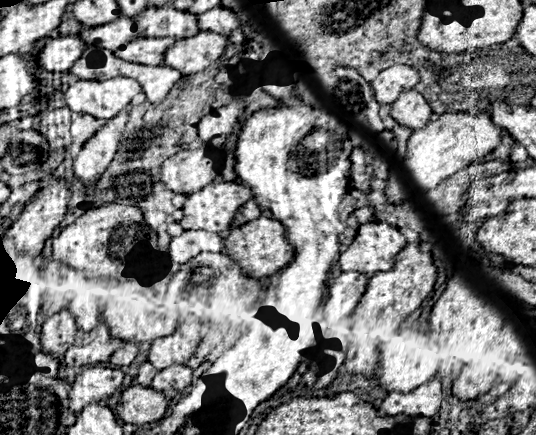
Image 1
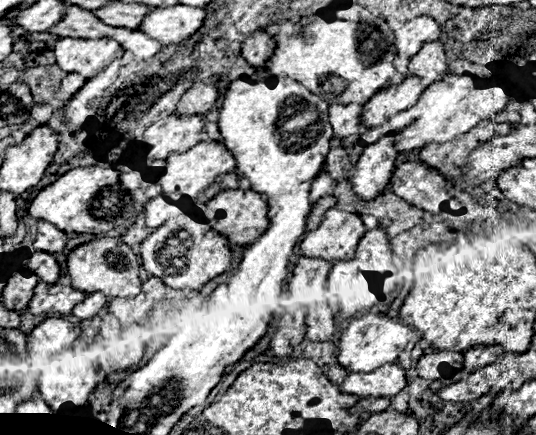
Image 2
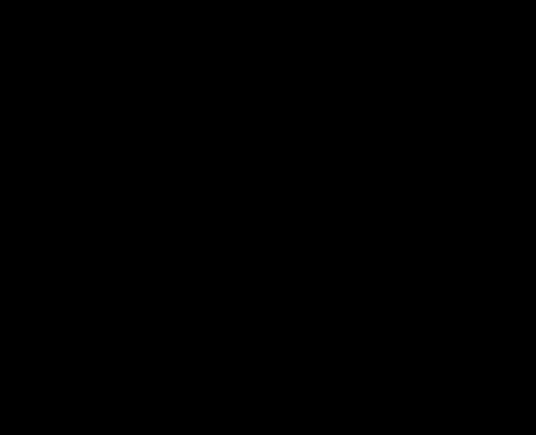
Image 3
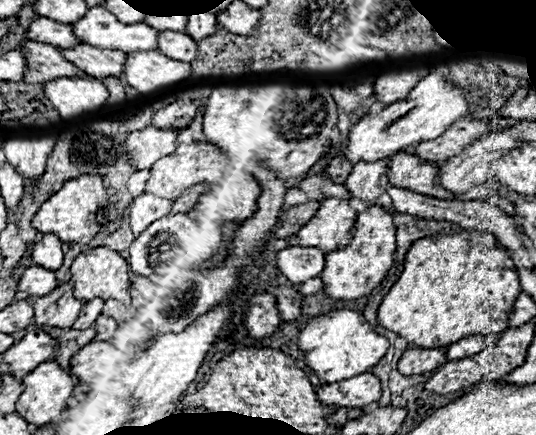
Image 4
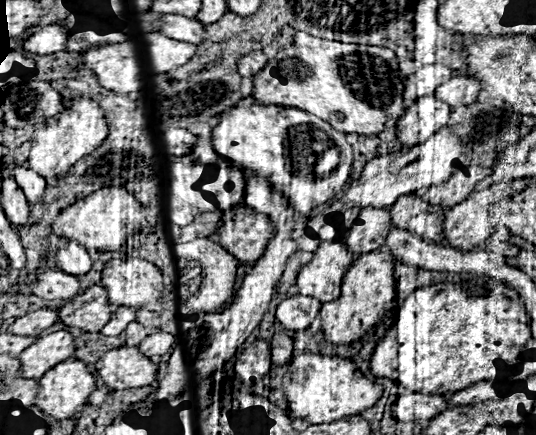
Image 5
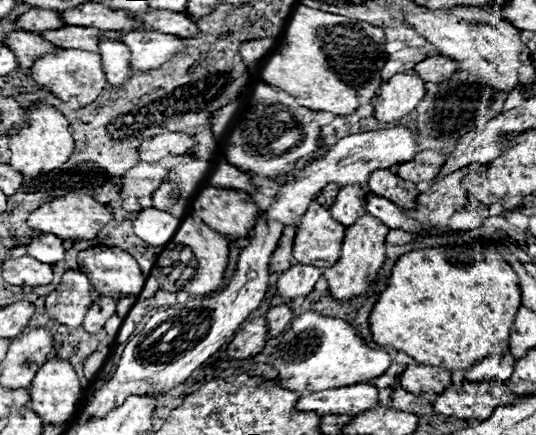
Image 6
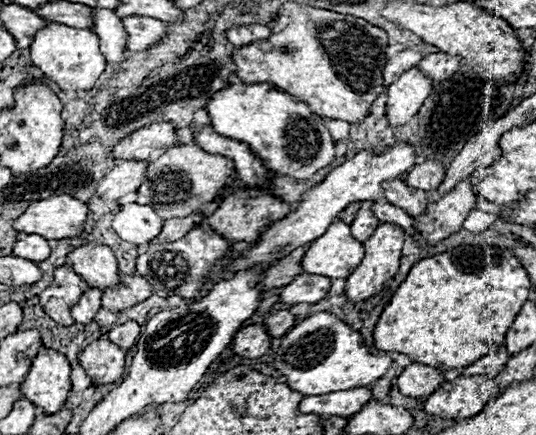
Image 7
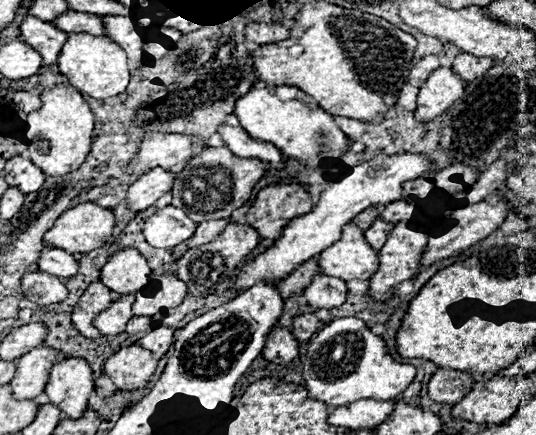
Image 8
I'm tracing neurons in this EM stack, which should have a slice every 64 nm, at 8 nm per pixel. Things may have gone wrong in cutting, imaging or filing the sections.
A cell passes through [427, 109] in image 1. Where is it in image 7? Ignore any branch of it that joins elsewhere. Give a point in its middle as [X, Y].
[440, 67]

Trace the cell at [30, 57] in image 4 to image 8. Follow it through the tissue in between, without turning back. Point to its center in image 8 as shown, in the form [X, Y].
[48, 41]

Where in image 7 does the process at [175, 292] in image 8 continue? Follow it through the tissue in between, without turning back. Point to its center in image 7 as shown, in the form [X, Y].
[133, 288]

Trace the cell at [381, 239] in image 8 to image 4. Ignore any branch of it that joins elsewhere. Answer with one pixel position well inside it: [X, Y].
[366, 182]

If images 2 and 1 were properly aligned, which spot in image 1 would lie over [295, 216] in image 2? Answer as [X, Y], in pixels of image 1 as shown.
[326, 235]

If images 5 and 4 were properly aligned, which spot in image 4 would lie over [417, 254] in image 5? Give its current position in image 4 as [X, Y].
[414, 205]

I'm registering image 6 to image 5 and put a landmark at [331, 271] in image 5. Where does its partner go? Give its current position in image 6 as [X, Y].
[328, 238]

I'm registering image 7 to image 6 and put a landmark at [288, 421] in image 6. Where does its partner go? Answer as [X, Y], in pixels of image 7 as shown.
[296, 420]

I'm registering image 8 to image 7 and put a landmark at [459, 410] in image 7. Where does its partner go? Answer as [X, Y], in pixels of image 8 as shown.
[490, 415]

